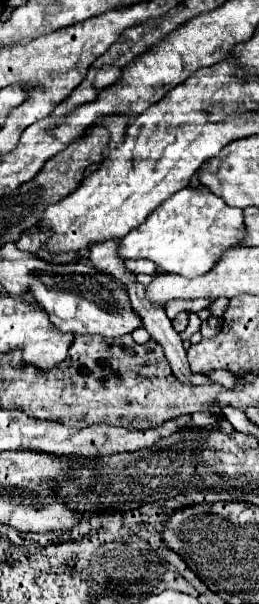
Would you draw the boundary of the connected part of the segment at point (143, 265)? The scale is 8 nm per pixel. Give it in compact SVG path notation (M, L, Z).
M128 259L126 261L126 267L132 271L132 273L148 273L148 275L152 275L154 271L156 271L156 265L152 263L152 261L148 261L148 259Z

